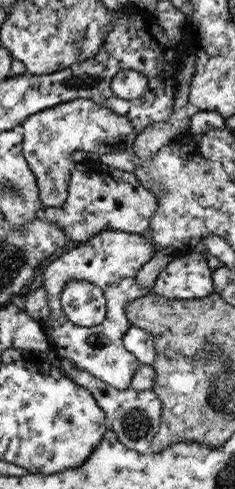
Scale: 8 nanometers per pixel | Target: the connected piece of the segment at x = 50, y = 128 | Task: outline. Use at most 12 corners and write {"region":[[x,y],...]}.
{"region":[[89,99],[33,113],[22,153],[45,206],[63,206],[77,150],[117,154],[139,136]]}

